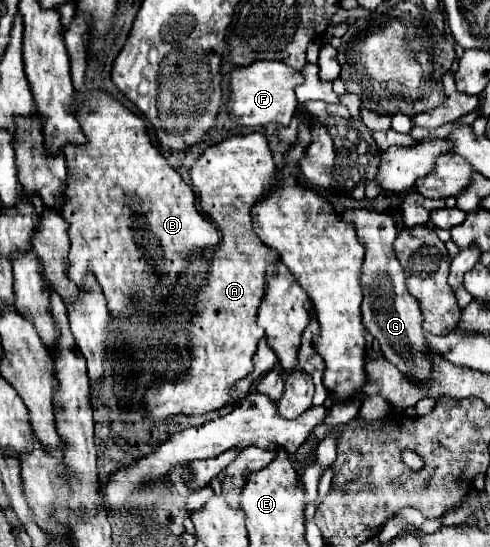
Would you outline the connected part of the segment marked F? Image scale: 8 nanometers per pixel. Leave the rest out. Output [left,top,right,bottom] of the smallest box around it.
[228,60,304,130]

